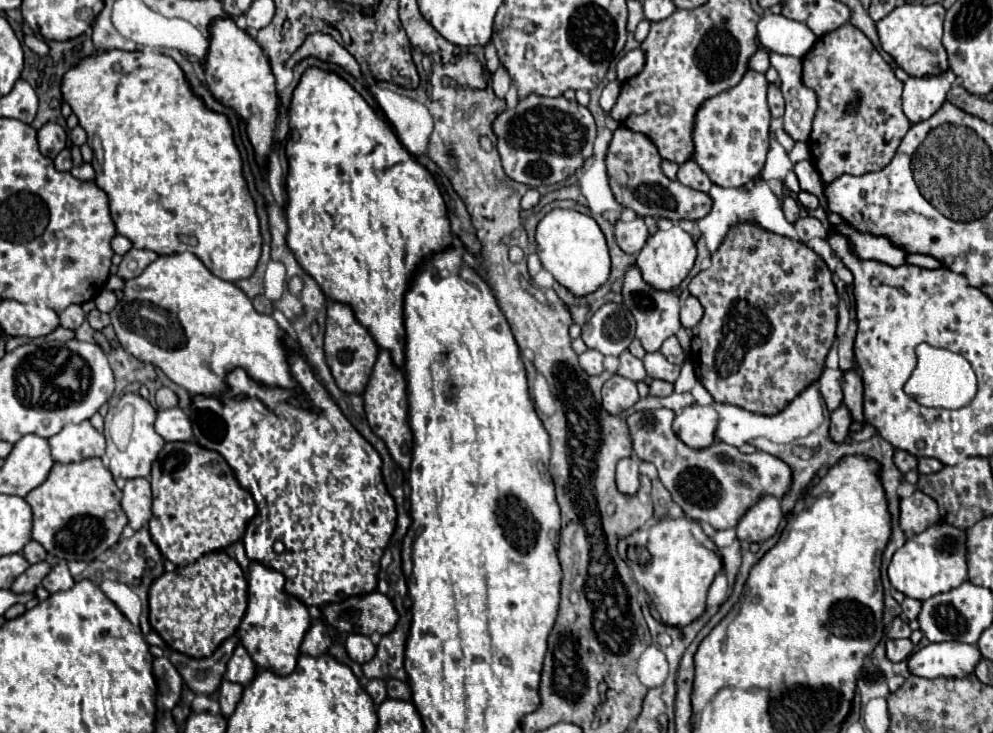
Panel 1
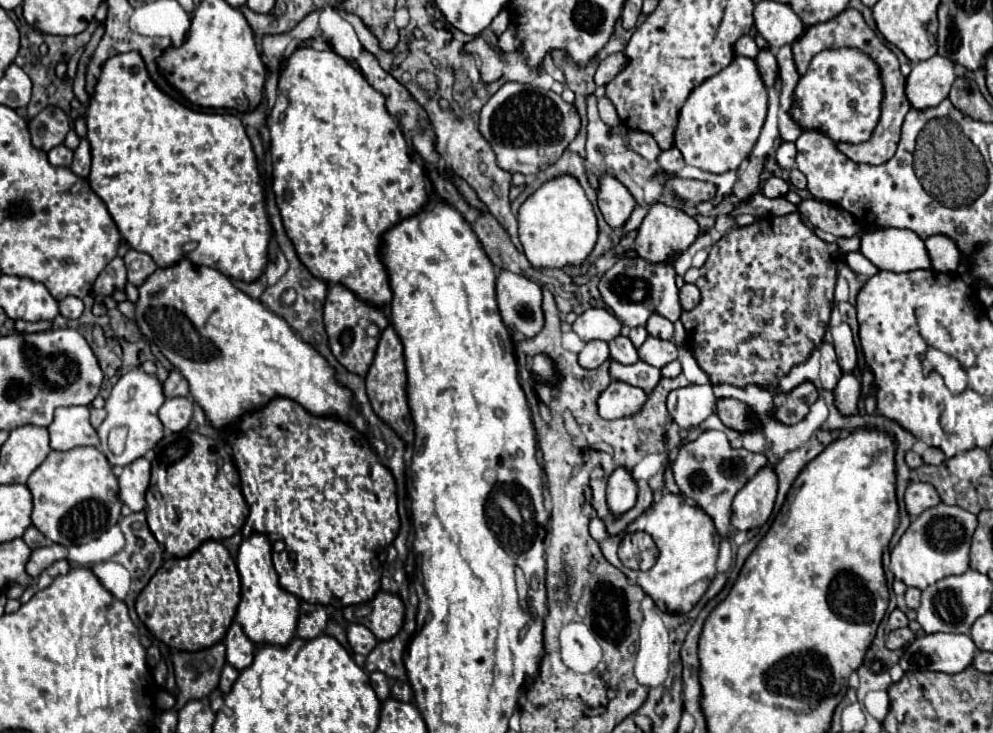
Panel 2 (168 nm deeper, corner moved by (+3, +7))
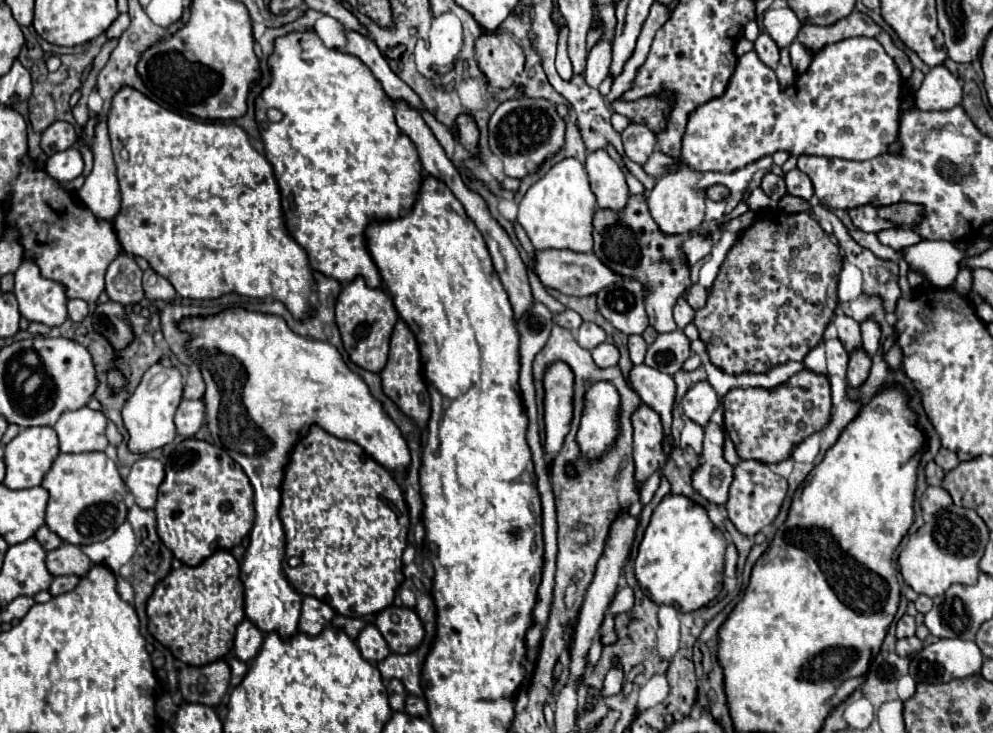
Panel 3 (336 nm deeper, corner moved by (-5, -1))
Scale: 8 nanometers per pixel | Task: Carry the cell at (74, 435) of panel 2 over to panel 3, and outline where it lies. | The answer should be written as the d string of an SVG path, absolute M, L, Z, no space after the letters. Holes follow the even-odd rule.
M90 407L66 411L54 425L60 439L60 451L62 453L104 451L108 445L108 439L104 435L106 425L108 419L102 411L94 411Z

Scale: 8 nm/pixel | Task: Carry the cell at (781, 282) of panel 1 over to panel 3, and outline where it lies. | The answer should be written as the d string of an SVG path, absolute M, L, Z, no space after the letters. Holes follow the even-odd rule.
M782 209L762 213L738 235L710 289L708 303L696 311L694 325L708 347L712 363L732 373L760 373L776 363L786 363L788 359L804 359L804 355L822 339L822 333L838 305L836 285L840 267L840 247L832 243L832 237L810 213L786 213Z

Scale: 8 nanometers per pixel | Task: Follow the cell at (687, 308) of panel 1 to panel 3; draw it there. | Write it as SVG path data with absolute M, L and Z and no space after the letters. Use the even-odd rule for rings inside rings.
M692 285L688 289L688 295L686 295L686 301L694 307L694 309L702 309L706 305L706 297L708 297L708 291L702 287L702 285Z

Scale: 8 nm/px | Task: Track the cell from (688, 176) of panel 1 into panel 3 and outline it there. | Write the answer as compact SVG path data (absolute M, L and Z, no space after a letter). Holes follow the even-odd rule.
M654 151L648 161L642 165L642 169L652 175L652 177L660 177L664 175L664 171L668 171L668 167L672 167L672 157L670 155L664 155L662 151Z

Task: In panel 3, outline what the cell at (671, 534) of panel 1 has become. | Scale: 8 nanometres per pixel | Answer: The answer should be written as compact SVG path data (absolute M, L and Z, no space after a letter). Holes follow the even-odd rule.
M666 495L654 509L650 525L640 543L636 557L636 577L644 593L658 605L676 605L680 611L696 611L708 605L720 591L724 581L724 551L728 541L724 533L708 519L702 505L694 503L684 495Z

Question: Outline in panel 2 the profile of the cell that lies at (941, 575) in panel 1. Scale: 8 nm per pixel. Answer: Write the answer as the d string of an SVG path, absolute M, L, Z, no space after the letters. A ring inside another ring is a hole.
M944 503L930 507L910 523L898 545L892 549L890 571L896 579L916 589L926 589L948 575L962 575L968 569L968 551L974 529L976 515L962 507L950 507Z

